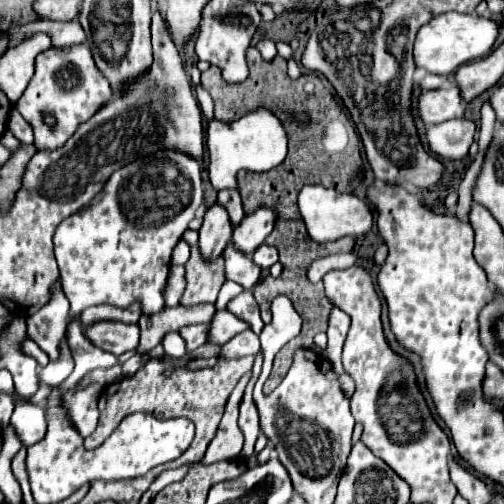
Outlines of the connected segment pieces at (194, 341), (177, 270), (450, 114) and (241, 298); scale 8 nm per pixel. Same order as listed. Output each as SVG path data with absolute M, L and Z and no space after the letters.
M210 323L206 325L190 325L180 329L180 335L186 339L186 345L190 351L198 349L200 345L204 345L208 341L208 331L210 331Z
M178 265L170 266L170 273L168 273L168 283L166 283L166 305L174 307L178 305L182 293L186 287L185 267Z
M456 85L424 91L420 95L420 117L428 125L442 123L454 117L464 117L464 111L466 111L466 105Z
M242 291L238 297L234 297L234 299L228 303L228 311L234 313L236 317L244 319L254 333L260 333L260 331L262 331L264 323L262 323L262 319L260 319L260 311L258 311L258 305L256 305L256 301L254 301L252 291Z

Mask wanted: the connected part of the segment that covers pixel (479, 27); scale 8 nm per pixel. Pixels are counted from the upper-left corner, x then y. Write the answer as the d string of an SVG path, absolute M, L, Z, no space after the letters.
M456 11L442 13L418 31L414 43L416 67L424 67L428 73L436 73L436 75L452 75L460 65L486 57L498 39L498 31L500 25L496 21L488 17L478 17L476 13L472 15L462 15Z

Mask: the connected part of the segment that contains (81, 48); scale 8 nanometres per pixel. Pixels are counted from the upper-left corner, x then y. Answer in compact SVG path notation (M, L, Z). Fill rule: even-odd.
M86 43L76 45L76 47L66 47L66 49L42 51L36 57L34 67L36 67L36 71L18 101L18 111L34 129L36 149L50 151L50 149L62 147L76 133L78 125L88 121L104 103L108 103L108 99L112 97L112 89L110 89L110 83L106 81L106 77L102 77L102 73L98 73L98 67L94 65L90 47ZM44 109L48 109L58 119L58 129L50 129L40 119Z

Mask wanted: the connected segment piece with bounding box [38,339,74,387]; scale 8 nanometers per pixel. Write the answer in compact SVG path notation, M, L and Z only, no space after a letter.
M66 339L62 341L62 357L60 361L56 363L48 363L44 369L38 371L38 379L40 379L40 385L46 385L46 387L58 387L74 369L74 361L72 361L72 355L70 355L70 349L66 345Z

